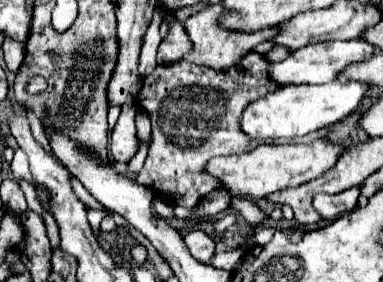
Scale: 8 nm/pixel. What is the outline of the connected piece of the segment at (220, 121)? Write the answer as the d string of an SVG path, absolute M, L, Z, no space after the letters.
M252 52L240 60L240 66L232 66L232 70L212 70L206 66L174 62L168 66L158 66L150 76L142 80L142 88L136 96L136 104L146 110L152 120L152 146L148 148L148 158L138 174L136 182L148 186L156 194L170 198L178 206L192 208L198 202L198 196L206 196L208 192L222 188L216 178L206 174L206 162L212 156L230 156L242 154L258 146L258 140L250 140L238 126L242 110L256 98L272 92L278 84L268 82L266 70L270 62L266 62L260 54Z

